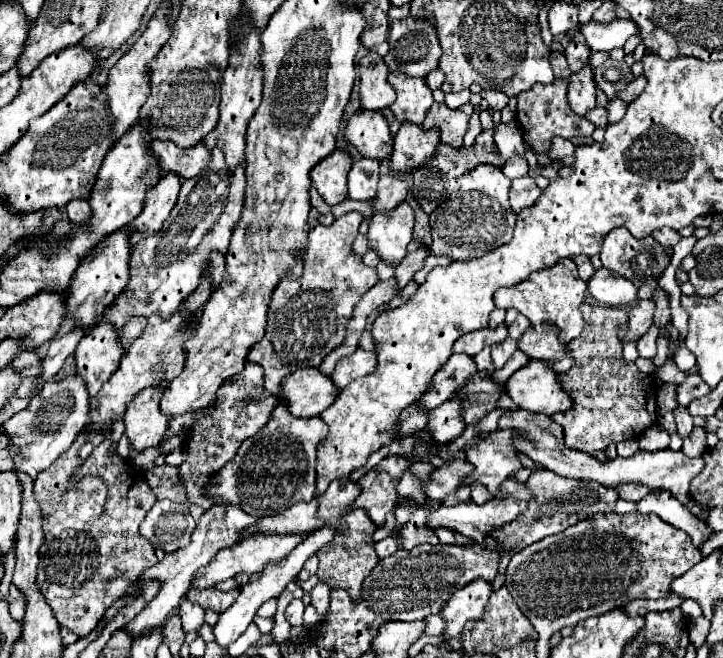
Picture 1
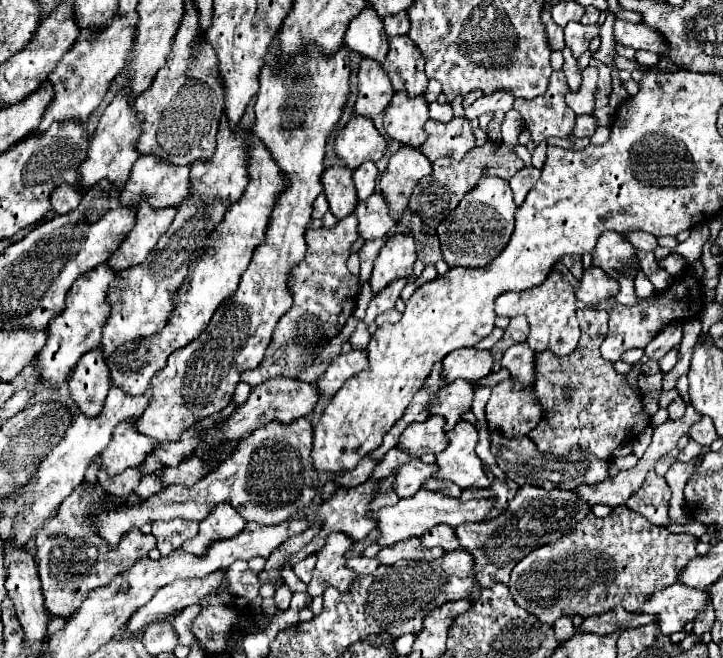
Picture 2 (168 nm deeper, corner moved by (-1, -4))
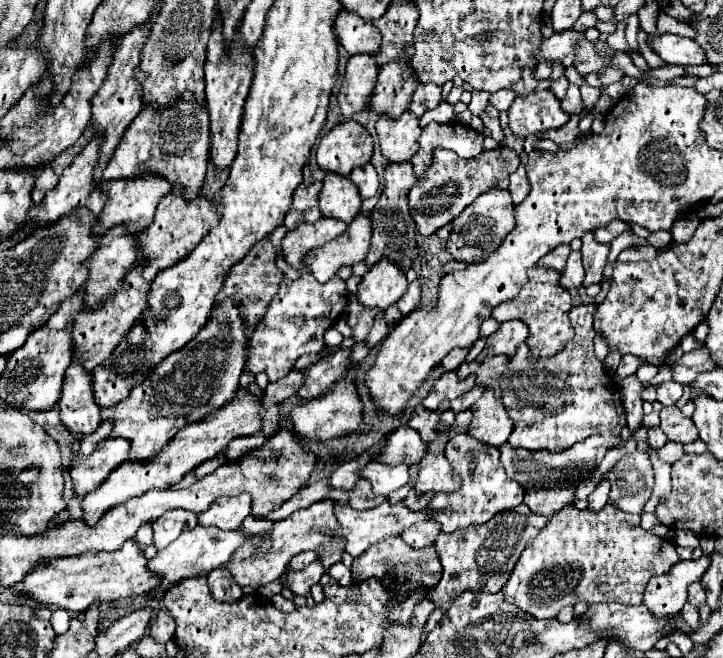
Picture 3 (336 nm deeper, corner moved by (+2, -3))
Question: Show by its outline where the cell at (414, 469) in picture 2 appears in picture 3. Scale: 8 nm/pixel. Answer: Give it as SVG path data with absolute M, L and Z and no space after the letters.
M369 462L367 466L359 468L357 474L371 482L373 494L377 496L387 496L389 492L405 486L409 482L409 468L405 464L399 466L385 466L385 464L375 464Z

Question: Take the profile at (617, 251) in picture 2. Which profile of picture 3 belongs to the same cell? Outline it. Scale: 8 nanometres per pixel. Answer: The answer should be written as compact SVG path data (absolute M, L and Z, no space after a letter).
M591 232L583 234L583 246L581 246L581 254L583 254L583 266L585 266L585 278L583 278L583 286L589 284L597 284L603 276L603 268L605 268L605 260L609 254L609 244L599 244Z

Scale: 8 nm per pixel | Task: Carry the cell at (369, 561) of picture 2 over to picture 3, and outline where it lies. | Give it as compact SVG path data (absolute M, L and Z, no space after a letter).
M337 562L337 564L333 564L333 566L329 568L329 576L335 578L341 586L349 586L349 584L351 584L351 572L349 572L349 568L343 566L341 562Z

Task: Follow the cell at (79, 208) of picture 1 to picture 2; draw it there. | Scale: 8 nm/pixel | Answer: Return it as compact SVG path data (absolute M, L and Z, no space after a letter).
M60 185L52 197L52 209L60 215L66 215L78 207L82 199L82 193L76 189L70 189L68 185Z

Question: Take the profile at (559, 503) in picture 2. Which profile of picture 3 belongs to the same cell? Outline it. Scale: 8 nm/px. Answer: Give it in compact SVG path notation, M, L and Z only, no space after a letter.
M525 504L513 508L511 512L499 512L485 524L473 524L469 528L445 534L441 532L435 540L435 548L439 552L443 564L443 576L439 584L427 594L427 598L435 604L435 610L447 612L451 600L461 596L465 590L471 592L499 592L507 582L513 566L517 564L527 540L537 536L545 526L547 518L529 512Z

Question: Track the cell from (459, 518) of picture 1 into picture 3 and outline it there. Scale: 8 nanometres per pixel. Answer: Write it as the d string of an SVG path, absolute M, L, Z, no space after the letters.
M387 500L377 506L377 508L371 508L371 510L353 510L349 504L339 504L335 502L335 516L341 524L339 530L329 530L329 528L317 528L319 532L323 534L329 534L329 536L337 536L343 540L343 550L347 554L351 554L353 558L357 558L359 554L363 554L369 546L385 540L385 538L391 538L391 536L399 536L399 532L403 532L403 528L409 528L411 524L417 524L421 520L427 520L427 512L411 512L407 506L403 506L403 502L399 504L389 504Z

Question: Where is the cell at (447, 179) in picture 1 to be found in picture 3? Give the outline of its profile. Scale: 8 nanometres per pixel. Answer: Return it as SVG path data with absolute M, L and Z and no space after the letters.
M501 146L497 150L487 150L471 160L463 160L451 150L435 148L429 170L409 190L409 208L411 208L411 216L415 218L419 234L433 236L447 222L455 220L483 192L487 192L491 188L507 190L509 174L515 172L519 168L519 164L521 164L519 156L511 148L505 148L505 146Z

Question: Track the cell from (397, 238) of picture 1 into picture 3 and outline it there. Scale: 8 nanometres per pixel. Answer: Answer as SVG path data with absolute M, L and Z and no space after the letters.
M381 260L371 268L357 290L357 300L363 308L377 308L385 312L391 304L395 304L407 290L405 274L391 264L391 260Z

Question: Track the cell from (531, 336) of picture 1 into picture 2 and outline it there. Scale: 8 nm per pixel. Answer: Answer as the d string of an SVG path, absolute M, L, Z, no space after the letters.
M516 343L512 345L504 357L502 357L502 367L506 367L510 371L510 375L524 387L528 387L530 383L534 383L536 373L534 373L534 361L536 361L536 353L528 349L526 343Z

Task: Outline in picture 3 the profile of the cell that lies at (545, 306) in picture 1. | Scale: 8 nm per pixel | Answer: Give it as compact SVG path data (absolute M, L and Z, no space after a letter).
M531 268L527 272L527 284L519 292L517 298L499 304L493 312L491 318L497 322L507 322L507 320L521 320L529 326L529 352L531 356L553 356L557 354L573 336L573 326L569 322L569 310L571 310L571 296L569 292L559 284L559 272L553 268Z

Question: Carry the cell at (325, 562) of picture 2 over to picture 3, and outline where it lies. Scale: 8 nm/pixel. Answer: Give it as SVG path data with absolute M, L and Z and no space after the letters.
M319 560L311 562L307 568L303 570L291 570L287 566L287 570L283 572L283 586L289 588L293 594L301 594L301 596L307 596L311 586L317 584L321 580L321 576L325 574L323 566Z

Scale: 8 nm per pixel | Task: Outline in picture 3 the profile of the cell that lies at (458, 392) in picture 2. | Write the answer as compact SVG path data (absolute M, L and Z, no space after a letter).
M443 404L443 408L441 408L439 412L431 412L431 410L423 408L423 406L415 406L415 410L411 412L411 418L409 418L407 424L419 432L419 436L421 436L421 440L423 440L425 444L429 444L429 442L435 440L435 436L437 436L435 428L437 428L439 416L443 414L445 408L449 408L449 406Z

